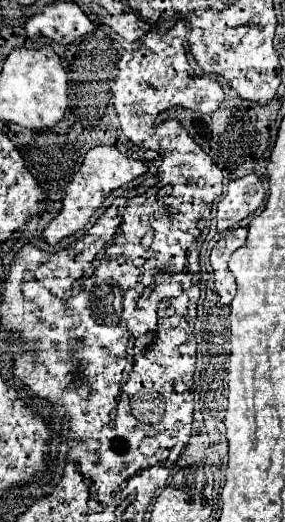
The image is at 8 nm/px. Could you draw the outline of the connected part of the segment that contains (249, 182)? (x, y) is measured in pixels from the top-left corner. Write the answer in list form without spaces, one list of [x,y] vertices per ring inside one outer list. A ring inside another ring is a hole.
[[[244,175],[242,179],[232,181],[216,207],[218,229],[222,231],[238,225],[238,221],[242,221],[246,215],[254,213],[260,207],[262,199],[264,199],[264,187],[260,177]]]

